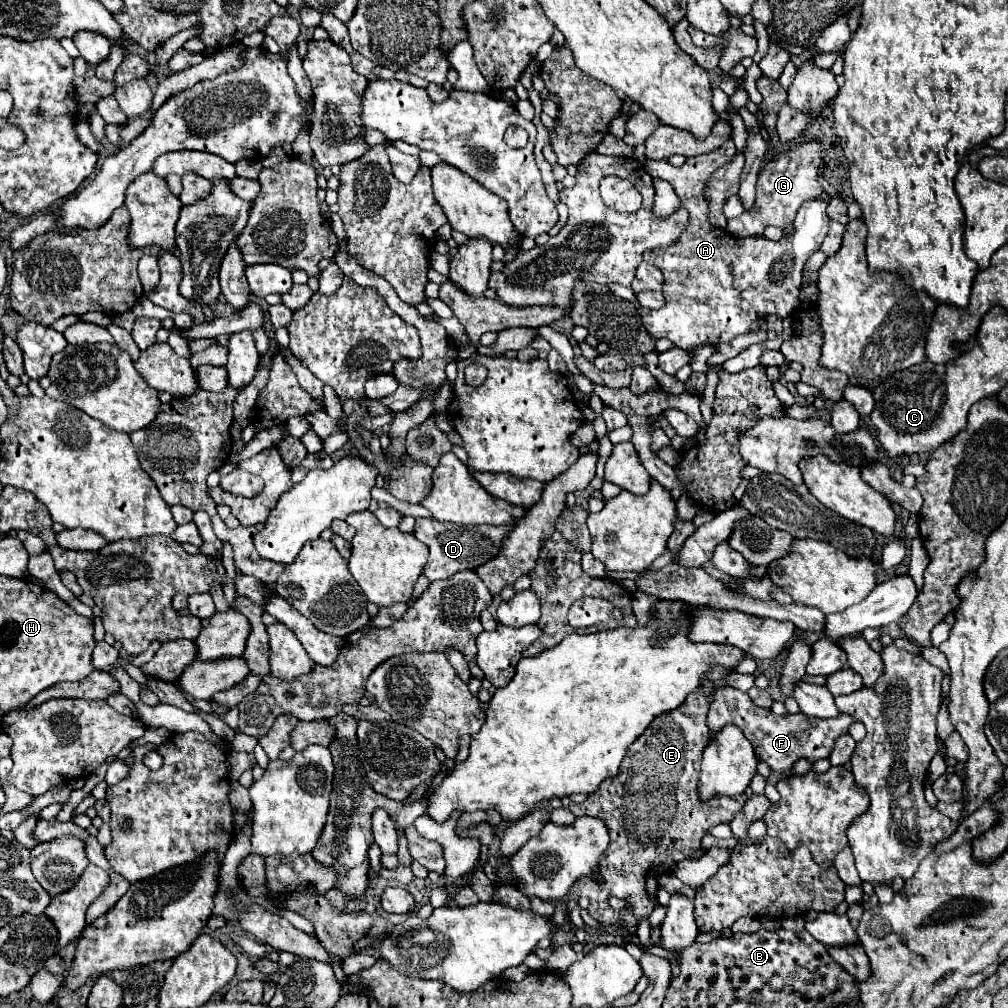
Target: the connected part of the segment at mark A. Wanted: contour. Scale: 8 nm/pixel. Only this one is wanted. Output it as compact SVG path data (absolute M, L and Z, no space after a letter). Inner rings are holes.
M726 140L726 144L722 144L722 148L716 148L716 152L708 152L708 154L700 154L700 156L690 156L686 158L684 166L674 168L670 166L666 160L646 160L646 170L650 172L652 178L662 178L666 182L672 184L674 192L680 198L680 204L686 208L688 212L688 226L682 232L682 236L670 244L670 248L656 248L656 250L648 250L644 260L658 266L664 274L664 286L662 286L662 294L666 298L664 308L660 310L646 310L646 308L638 308L638 314L642 316L642 322L646 326L646 332L652 338L668 338L670 342L674 342L678 348L688 350L694 344L708 344L708 346L716 346L722 342L730 342L732 338L736 338L738 334L746 334L752 330L752 326L758 320L758 314L792 314L794 308L798 308L800 300L800 286L802 286L802 268L808 260L808 256L812 256L826 232L828 232L828 214L826 214L826 200L808 200L806 204L802 204L802 208L796 214L796 220L792 224L792 228L778 240L768 240L766 236L750 236L750 238L736 238L730 236L726 230L720 228L712 228L708 222L708 200L704 198L704 186L708 182L708 178L712 176L712 172L730 162L736 154L734 142Z

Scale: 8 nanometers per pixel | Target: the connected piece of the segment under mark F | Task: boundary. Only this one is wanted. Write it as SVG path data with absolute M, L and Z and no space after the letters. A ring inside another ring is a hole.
M720 688L714 696L714 702L708 712L708 726L712 734L716 734L722 726L726 724L736 724L742 728L742 732L748 736L748 740L754 746L754 752L760 760L764 760L774 772L784 772L790 770L792 764L798 758L808 758L810 762L816 762L820 758L828 758L834 742L838 736L848 732L848 726L854 722L852 716L840 714L836 718L810 718L804 714L788 714L784 718L776 716L772 710L758 708L752 704L746 692L740 692L736 688Z

